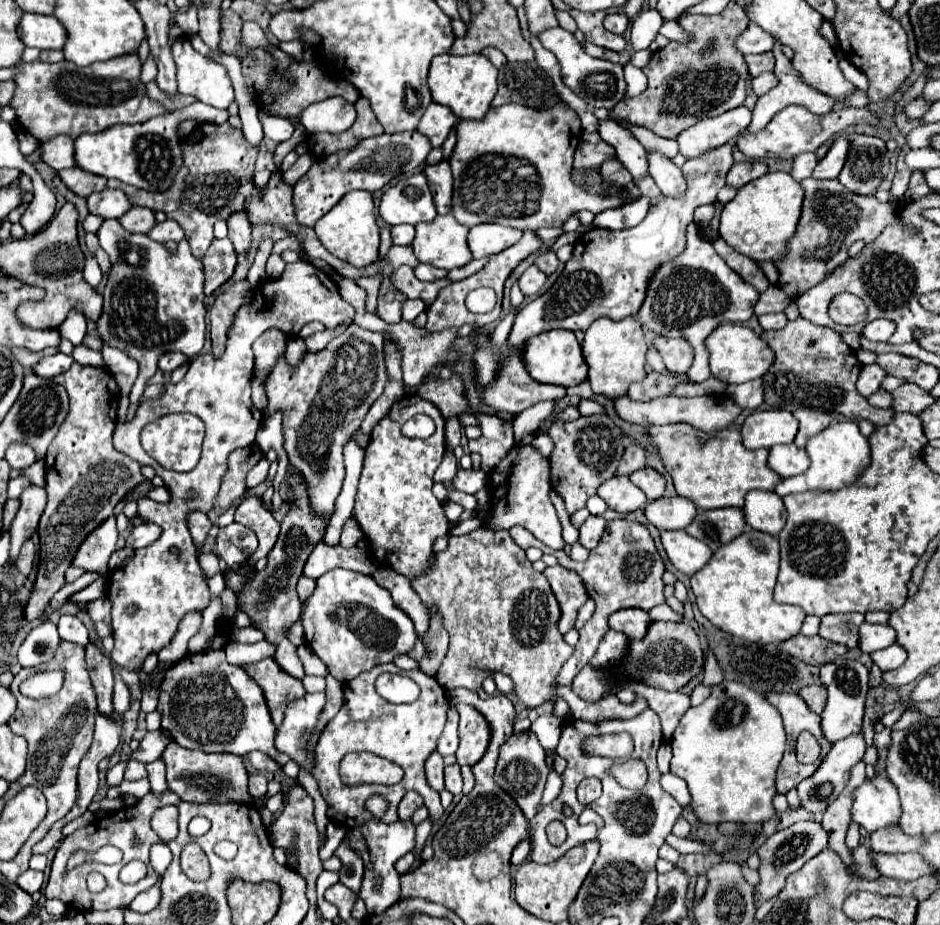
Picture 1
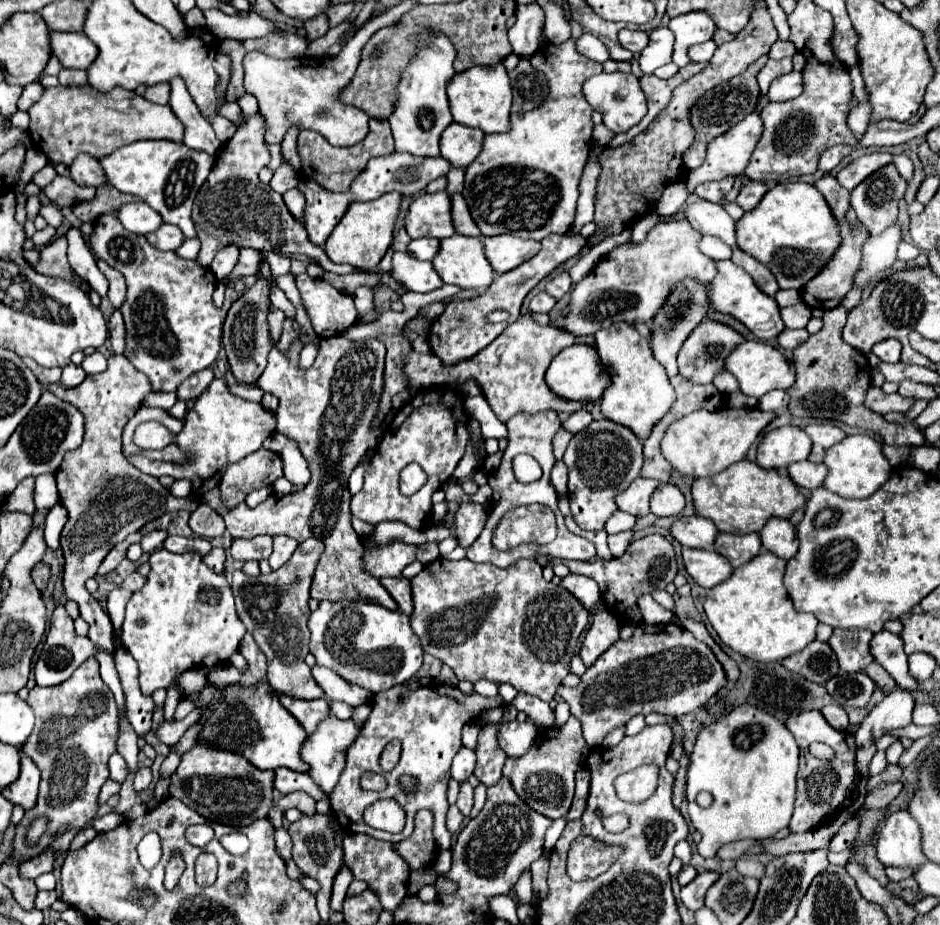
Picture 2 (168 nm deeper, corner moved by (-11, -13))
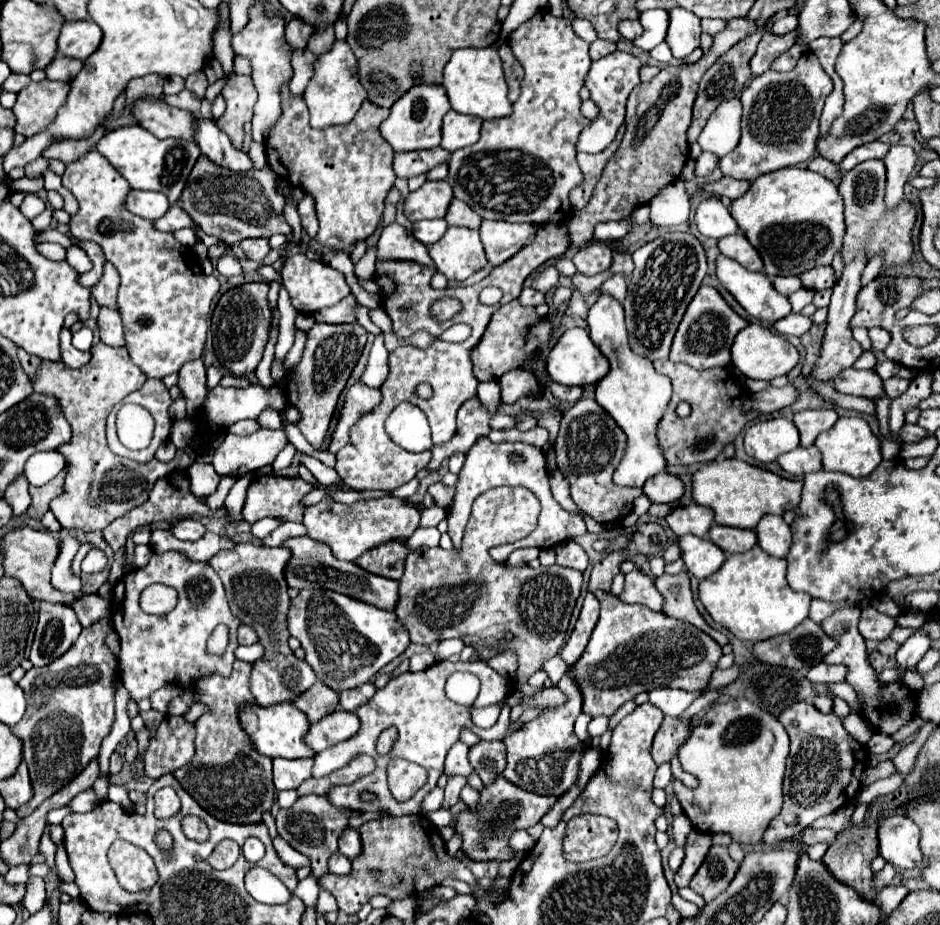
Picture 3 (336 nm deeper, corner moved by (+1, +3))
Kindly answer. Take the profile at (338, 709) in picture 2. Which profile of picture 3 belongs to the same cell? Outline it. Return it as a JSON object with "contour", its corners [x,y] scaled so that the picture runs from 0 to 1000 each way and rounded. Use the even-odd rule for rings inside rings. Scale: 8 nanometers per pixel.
{"contour":[[[395,737],[384,739],[380,744],[373,744],[373,746],[363,746],[361,748],[361,763],[363,763],[363,768],[376,768],[378,770],[397,750],[399,750],[399,742]]]}

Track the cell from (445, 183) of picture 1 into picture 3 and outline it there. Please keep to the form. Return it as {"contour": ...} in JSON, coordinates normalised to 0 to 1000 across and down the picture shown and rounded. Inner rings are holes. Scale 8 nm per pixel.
{"contour":[[[486,214],[480,216],[473,238],[478,244],[495,244],[495,246],[510,246],[512,242],[512,234],[507,234],[507,229],[503,229],[493,216]]]}

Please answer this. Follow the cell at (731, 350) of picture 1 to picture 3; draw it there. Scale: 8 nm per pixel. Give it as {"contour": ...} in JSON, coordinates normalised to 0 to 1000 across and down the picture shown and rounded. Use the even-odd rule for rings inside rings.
{"contour":[[[797,350],[790,355],[780,370],[778,376],[778,394],[788,400],[790,406],[801,409],[801,411],[820,411],[824,406],[839,404],[841,398],[848,394],[850,381],[846,374],[835,370],[829,361],[822,361],[820,357],[812,355],[810,350]]]}

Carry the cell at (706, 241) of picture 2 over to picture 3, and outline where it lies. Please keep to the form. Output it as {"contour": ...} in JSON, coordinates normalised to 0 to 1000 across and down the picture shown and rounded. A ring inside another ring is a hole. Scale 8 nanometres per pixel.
{"contour":[[[718,195],[716,199],[707,201],[693,216],[693,240],[701,246],[712,246],[733,240],[733,229],[735,229],[735,221],[731,216],[729,199],[724,195]]]}

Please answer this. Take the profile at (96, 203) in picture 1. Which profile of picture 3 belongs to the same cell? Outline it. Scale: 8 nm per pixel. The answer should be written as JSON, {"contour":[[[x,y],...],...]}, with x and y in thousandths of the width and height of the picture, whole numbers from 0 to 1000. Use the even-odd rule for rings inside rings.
{"contour":[[[137,205],[137,212],[133,214],[133,225],[154,238],[167,238],[178,229],[180,218],[171,208]]]}

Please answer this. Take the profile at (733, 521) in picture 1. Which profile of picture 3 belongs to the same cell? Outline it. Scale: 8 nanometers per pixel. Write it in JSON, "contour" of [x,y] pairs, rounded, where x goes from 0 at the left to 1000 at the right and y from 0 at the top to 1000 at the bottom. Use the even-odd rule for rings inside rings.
{"contour":[[[759,566],[759,571],[754,573],[754,582],[759,588],[763,588],[769,597],[776,597],[776,599],[795,597],[805,588],[805,579],[801,573],[771,571],[765,566]]]}

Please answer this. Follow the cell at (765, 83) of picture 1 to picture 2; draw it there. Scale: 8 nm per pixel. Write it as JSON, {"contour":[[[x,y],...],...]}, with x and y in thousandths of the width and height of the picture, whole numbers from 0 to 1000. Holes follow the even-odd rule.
{"contour":[[[839,78],[835,82],[829,82],[818,93],[818,108],[820,110],[833,110],[848,106],[854,99],[854,82],[852,78]]]}

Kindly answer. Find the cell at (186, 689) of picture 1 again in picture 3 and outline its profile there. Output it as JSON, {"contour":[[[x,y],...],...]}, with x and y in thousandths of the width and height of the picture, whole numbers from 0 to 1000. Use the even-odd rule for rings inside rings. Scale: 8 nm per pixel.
{"contour":[[[265,759],[265,761],[256,763],[254,781],[256,781],[259,789],[263,791],[263,796],[267,796],[269,806],[273,809],[273,813],[284,813],[280,817],[286,817],[286,819],[299,817],[299,819],[310,819],[310,822],[333,817],[333,813],[322,802],[322,796],[324,796],[327,787],[329,787],[329,778],[312,759],[307,759],[307,761],[290,761],[290,765],[278,765],[276,761]],[[303,811],[316,811],[316,815],[310,815],[310,813],[303,813]]]}

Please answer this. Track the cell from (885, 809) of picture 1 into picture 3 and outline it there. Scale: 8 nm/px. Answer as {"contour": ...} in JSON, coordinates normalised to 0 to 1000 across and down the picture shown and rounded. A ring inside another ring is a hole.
{"contour":[[[946,880],[935,886],[935,923],[954,938],[976,938],[982,934],[978,919],[978,895],[965,882]]]}

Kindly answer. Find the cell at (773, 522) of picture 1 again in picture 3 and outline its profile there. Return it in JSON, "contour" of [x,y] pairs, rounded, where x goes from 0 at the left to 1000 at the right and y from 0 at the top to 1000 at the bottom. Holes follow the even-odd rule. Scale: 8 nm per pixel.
{"contour":[[[814,558],[814,562],[810,562],[810,566],[805,566],[803,575],[807,582],[807,590],[816,599],[835,603],[835,599],[839,597],[839,590],[841,590],[841,571],[831,558]]]}

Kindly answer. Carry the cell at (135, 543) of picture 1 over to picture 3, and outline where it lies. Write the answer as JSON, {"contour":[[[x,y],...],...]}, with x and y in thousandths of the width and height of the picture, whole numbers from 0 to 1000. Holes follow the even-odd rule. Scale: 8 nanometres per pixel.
{"contour":[[[193,562],[188,566],[182,566],[180,573],[184,573],[184,579],[188,579],[190,584],[210,584],[218,577],[216,566],[207,562]]]}

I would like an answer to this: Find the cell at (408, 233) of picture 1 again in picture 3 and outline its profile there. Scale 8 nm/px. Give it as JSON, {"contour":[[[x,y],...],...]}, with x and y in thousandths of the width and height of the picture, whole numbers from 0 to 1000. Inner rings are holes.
{"contour":[[[448,238],[439,242],[439,257],[448,259],[452,266],[459,266],[473,253],[473,249],[476,249],[473,238]]]}

